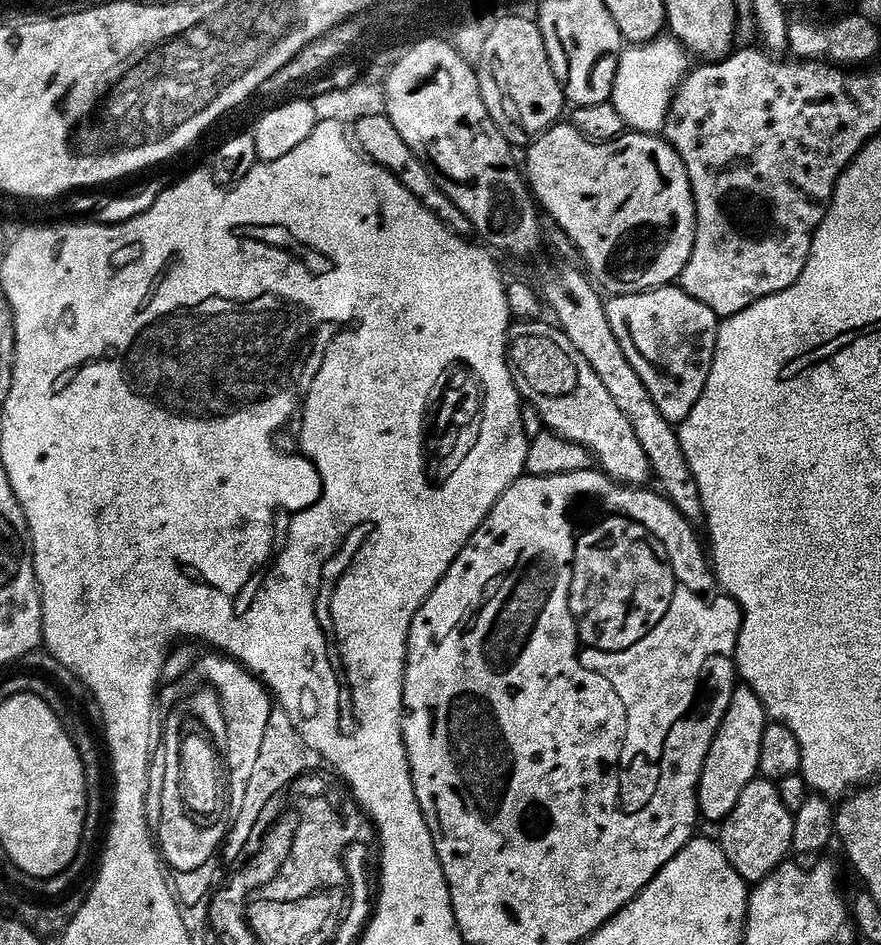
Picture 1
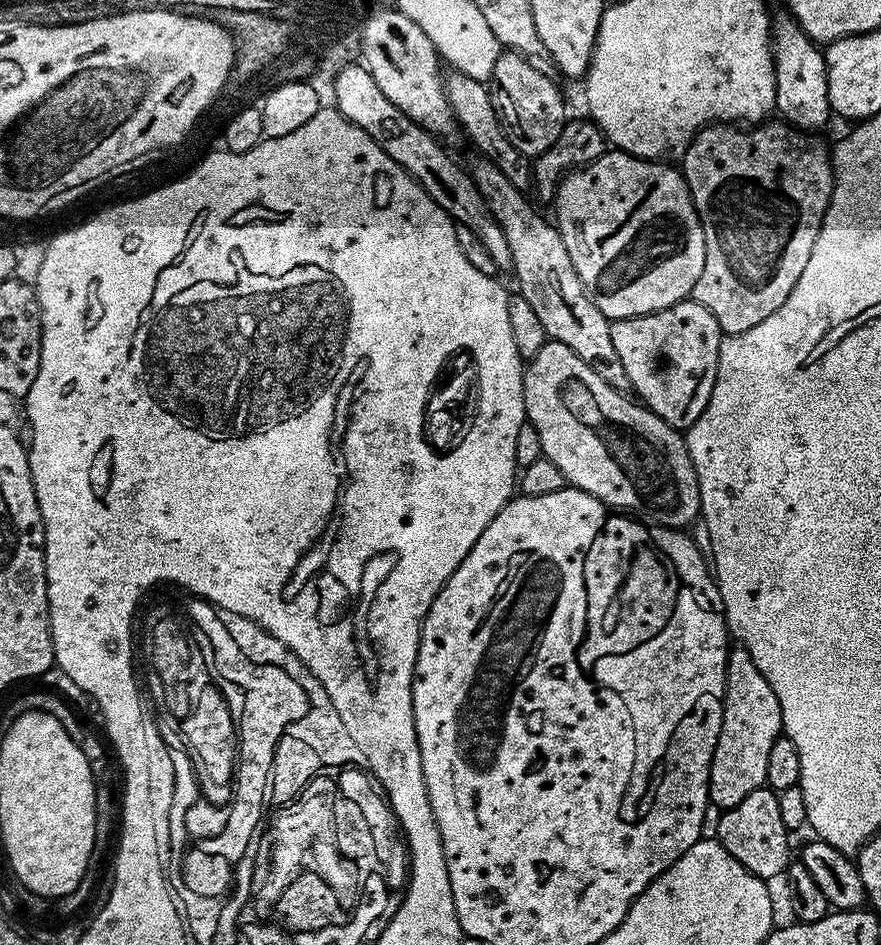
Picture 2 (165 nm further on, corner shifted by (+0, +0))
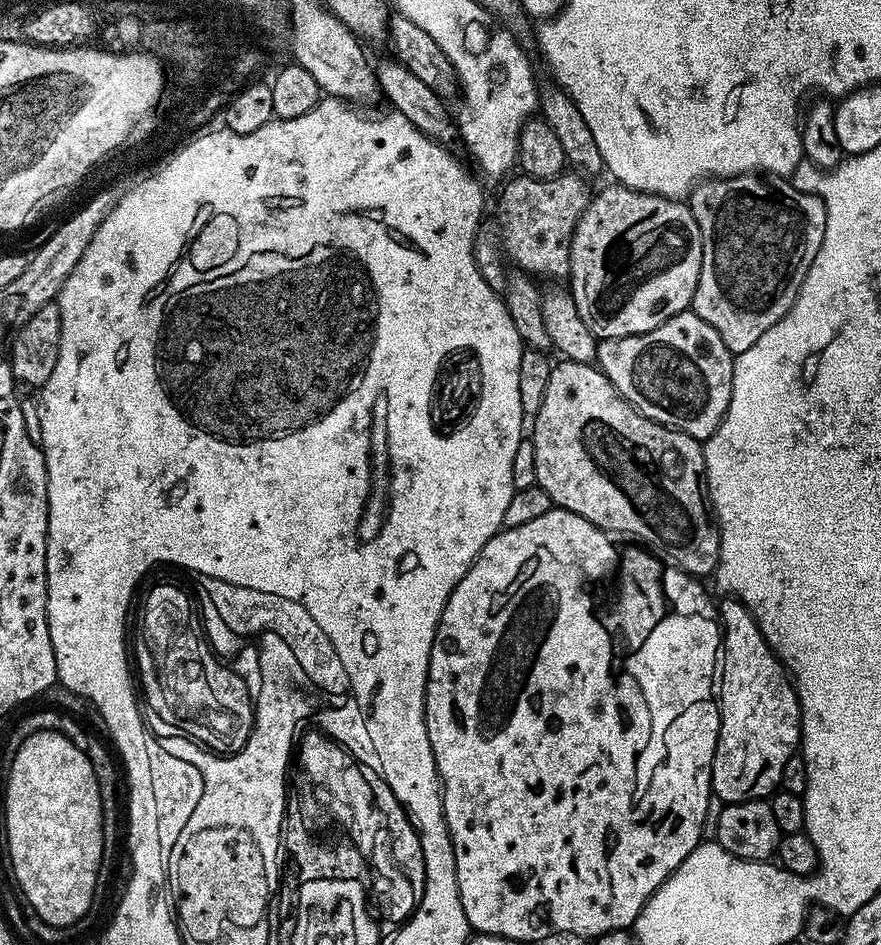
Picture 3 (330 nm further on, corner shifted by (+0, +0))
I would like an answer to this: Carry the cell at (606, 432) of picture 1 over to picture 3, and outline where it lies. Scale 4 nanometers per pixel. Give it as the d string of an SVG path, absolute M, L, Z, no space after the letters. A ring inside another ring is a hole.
M565 359L553 363L550 383L546 386L542 406L530 424L530 439L534 446L536 484L542 490L546 490L546 494L550 494L555 507L565 508L574 514L582 514L582 518L594 522L594 526L603 528L609 534L621 532L622 535L628 536L624 538L631 538L657 553L663 554L689 576L705 578L704 576L711 577L715 573L716 563L722 559L722 537L716 513L712 511L712 502L708 498L708 482L704 478L704 449L701 441L695 440L693 436L687 436L685 432L679 432L677 428L667 428L666 425L643 416L635 406L621 398L620 391L604 377L599 367Z

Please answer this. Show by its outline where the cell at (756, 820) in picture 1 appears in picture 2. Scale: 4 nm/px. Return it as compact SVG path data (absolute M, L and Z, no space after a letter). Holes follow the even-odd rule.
M765 786L746 794L738 806L723 809L716 824L715 839L722 847L752 876L759 876L765 882L772 882L775 876L783 877L790 863L788 857L788 839L790 833L782 826L782 817L778 814L778 798L771 788Z

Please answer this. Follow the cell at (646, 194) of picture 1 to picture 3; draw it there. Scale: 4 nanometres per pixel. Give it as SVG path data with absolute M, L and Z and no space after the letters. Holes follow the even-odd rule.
M623 186L612 187L616 188L604 188L600 193L597 191L591 197L588 208L582 214L580 221L576 223L572 239L572 253L570 254L570 262L572 263L570 291L574 298L574 306L578 306L578 314L582 318L582 322L586 322L586 326L590 326L597 341L646 334L650 330L662 326L662 322L666 322L672 316L685 311L692 303L702 270L702 234L698 230L698 222L694 218L692 209L687 203L671 196L656 196L653 192L635 192L633 188Z

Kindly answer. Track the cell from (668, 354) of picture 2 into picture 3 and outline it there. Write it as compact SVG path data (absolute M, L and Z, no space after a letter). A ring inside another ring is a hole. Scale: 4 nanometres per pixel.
M685 310L676 316L672 316L666 322L662 322L662 326L658 326L646 334L634 334L633 336L627 336L626 338L614 338L613 340L599 341L596 345L595 363L598 365L600 371L603 372L604 377L620 391L621 398L635 406L643 416L650 418L659 424L664 424L667 428L677 428L679 432L685 432L687 436L693 436L695 440L703 442L711 438L714 434L714 430L718 430L718 426L724 421L724 415L730 406L733 359L734 353L728 349L726 342L722 342L718 330L714 330L714 326L710 326L710 322L702 322L702 318L698 318L696 312Z

